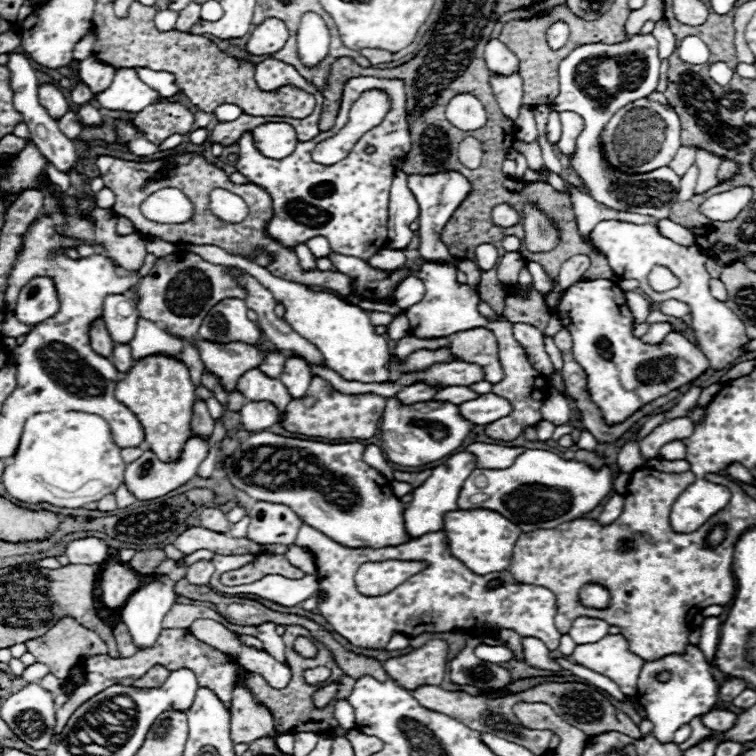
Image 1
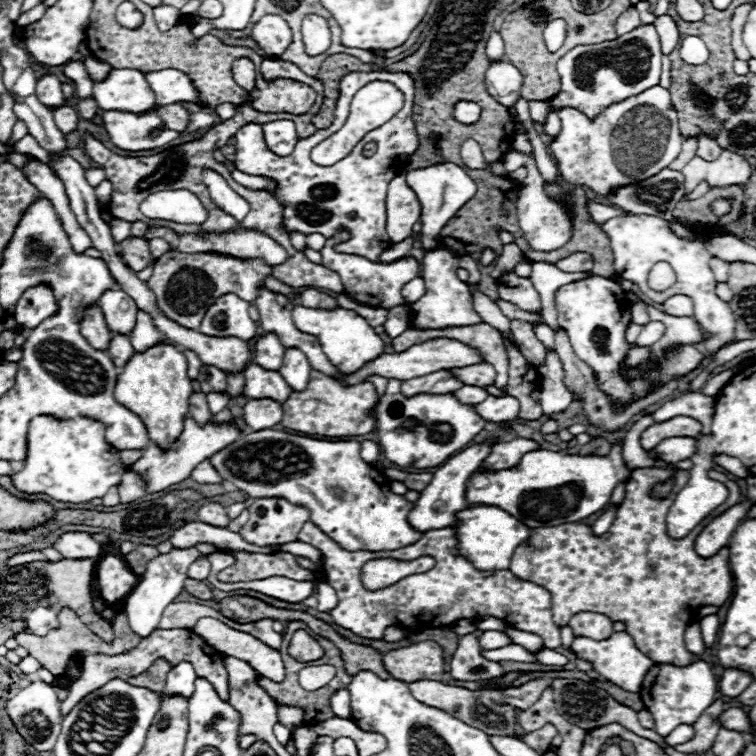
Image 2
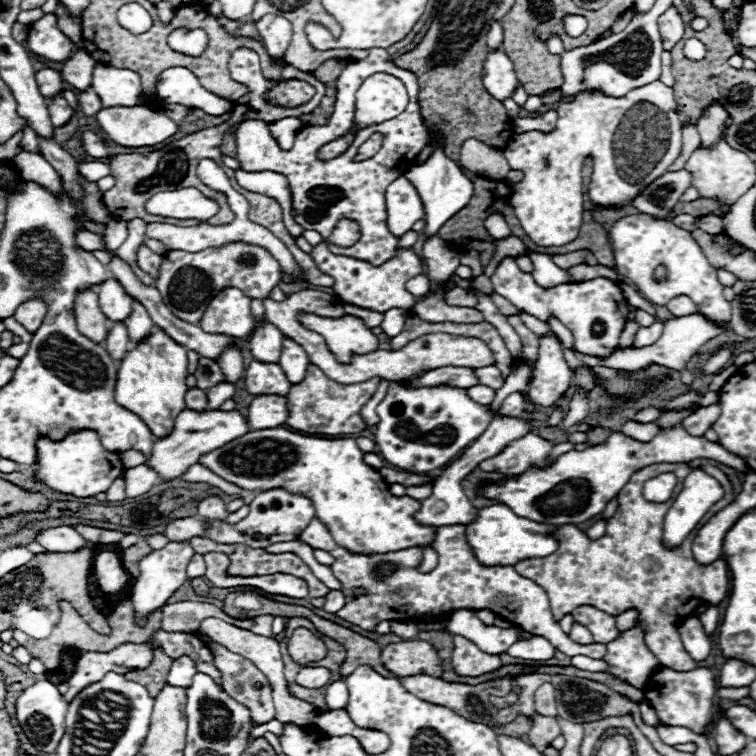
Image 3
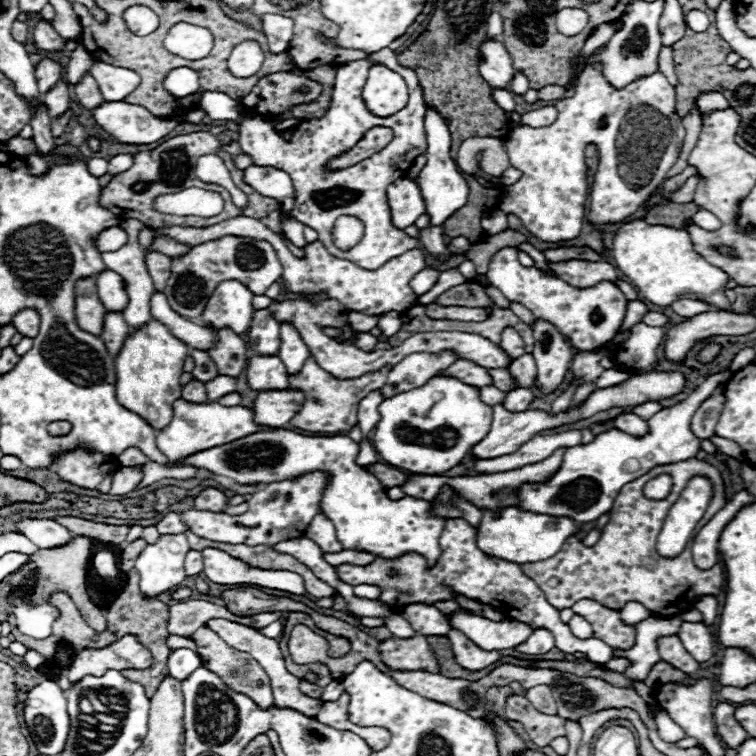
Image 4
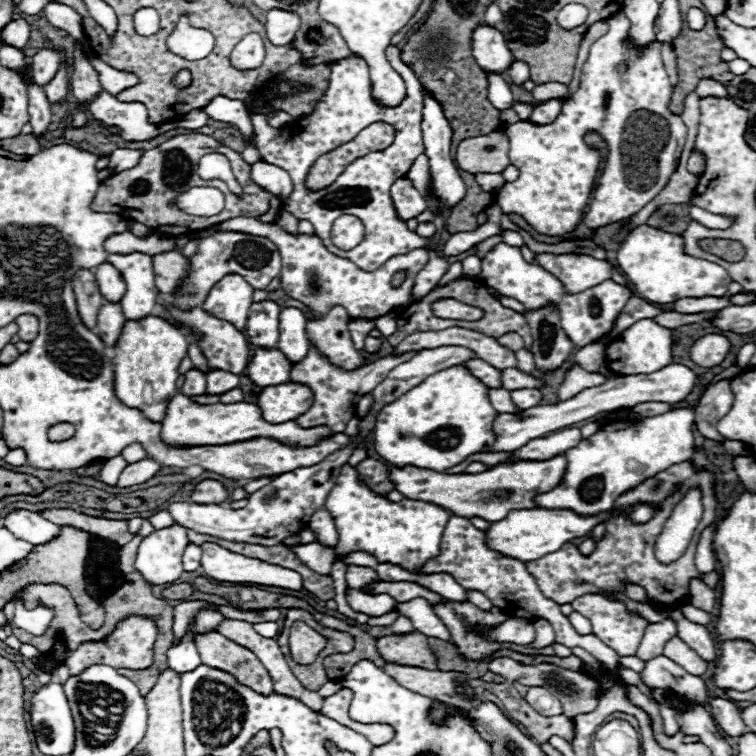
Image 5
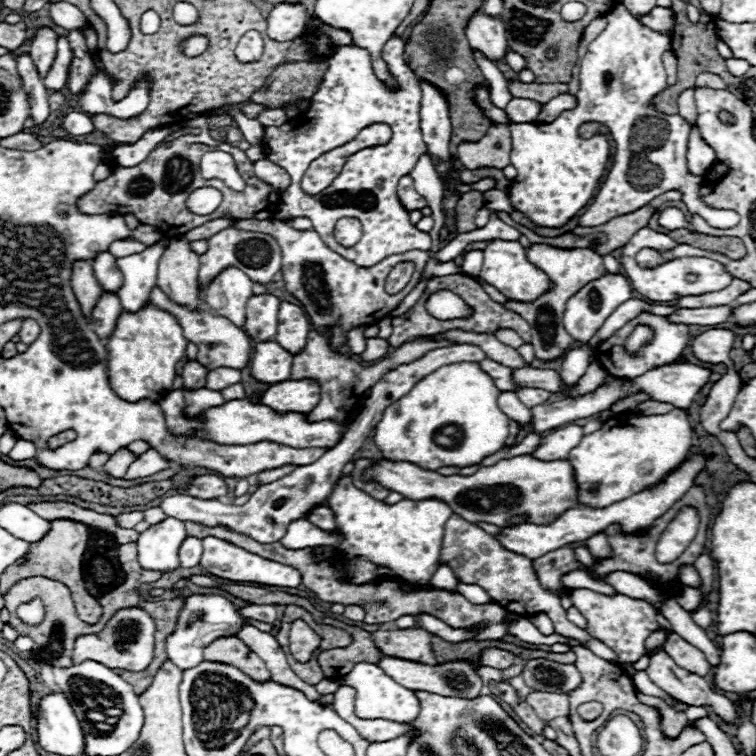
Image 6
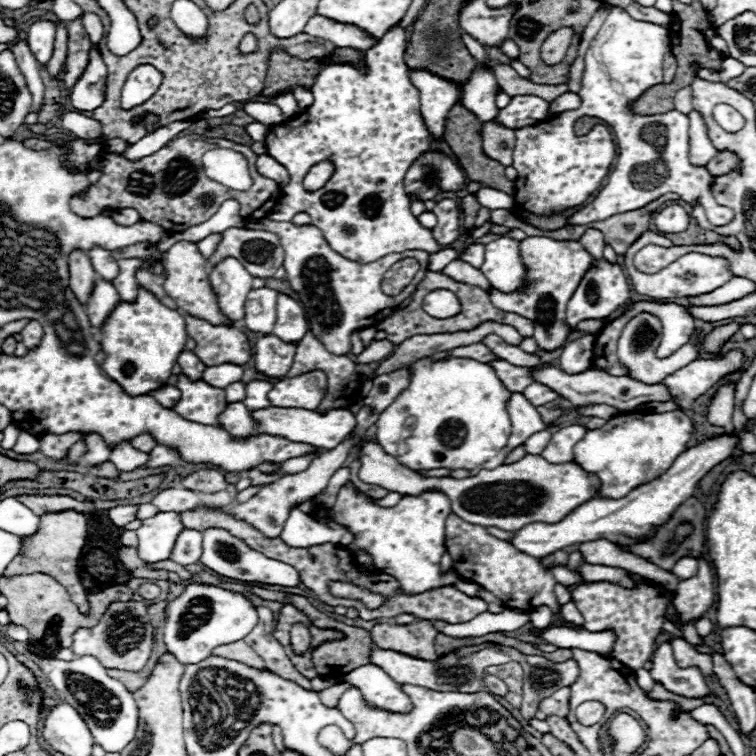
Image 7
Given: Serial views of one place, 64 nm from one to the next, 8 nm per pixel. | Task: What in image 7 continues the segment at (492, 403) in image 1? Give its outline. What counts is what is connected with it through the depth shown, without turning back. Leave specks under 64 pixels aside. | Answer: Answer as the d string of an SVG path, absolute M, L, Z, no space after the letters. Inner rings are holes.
M532 382L522 394L524 394L532 404L536 404L536 406L560 398L558 392L554 392L552 388L548 388L548 386L544 386L544 384L538 384L538 382Z

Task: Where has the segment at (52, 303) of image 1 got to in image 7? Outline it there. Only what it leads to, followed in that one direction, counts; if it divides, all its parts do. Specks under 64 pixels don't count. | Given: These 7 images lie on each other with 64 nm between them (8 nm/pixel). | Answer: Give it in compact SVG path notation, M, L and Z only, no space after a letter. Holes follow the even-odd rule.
M30 320L30 322L24 326L24 330L22 330L20 334L22 334L22 342L24 342L24 346L26 346L28 350L34 350L34 348L38 348L40 342L42 342L44 328L42 328L40 322Z

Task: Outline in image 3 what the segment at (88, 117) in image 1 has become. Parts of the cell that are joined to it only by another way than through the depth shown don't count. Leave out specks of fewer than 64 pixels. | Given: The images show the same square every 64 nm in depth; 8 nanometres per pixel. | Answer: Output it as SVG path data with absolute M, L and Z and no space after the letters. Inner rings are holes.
M86 88L84 92L78 92L78 106L80 110L86 114L86 116L92 116L96 114L100 108L102 108L102 102L100 102L100 96L94 92L94 88Z

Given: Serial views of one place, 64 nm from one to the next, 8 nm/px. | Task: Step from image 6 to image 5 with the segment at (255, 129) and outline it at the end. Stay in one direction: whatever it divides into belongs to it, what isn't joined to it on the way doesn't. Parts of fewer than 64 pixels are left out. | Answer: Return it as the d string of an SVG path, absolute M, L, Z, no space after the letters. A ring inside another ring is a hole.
M218 96L214 98L206 108L204 112L212 118L212 120L220 120L220 122L230 122L234 124L242 136L246 140L250 140L254 136L254 128L252 128L252 120L250 120L250 114L244 106L244 102L240 100L230 100L230 98L224 98L224 96Z

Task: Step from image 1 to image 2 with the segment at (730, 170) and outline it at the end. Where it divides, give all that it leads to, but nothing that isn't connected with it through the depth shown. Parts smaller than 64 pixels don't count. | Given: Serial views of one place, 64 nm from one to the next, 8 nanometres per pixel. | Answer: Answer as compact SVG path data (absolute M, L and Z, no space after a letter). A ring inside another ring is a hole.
M722 150L714 162L692 158L682 172L686 176L686 194L694 190L694 186L698 186L702 180L706 180L710 188L722 188L730 184L746 184L752 176L748 160L728 150Z

